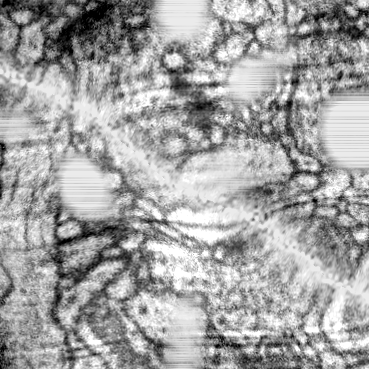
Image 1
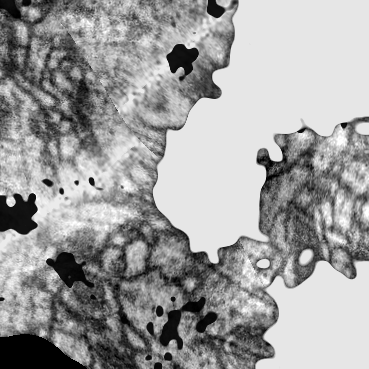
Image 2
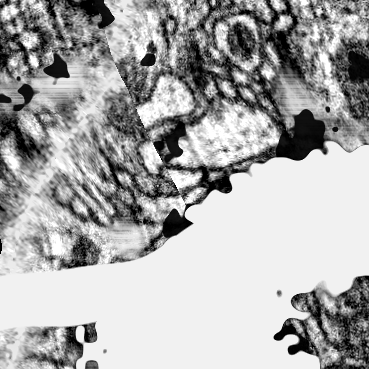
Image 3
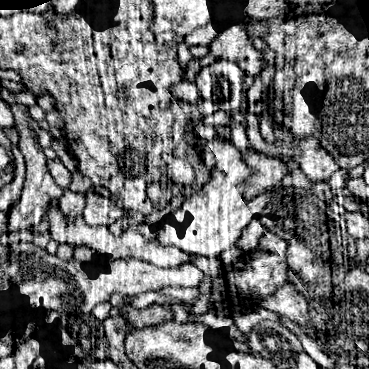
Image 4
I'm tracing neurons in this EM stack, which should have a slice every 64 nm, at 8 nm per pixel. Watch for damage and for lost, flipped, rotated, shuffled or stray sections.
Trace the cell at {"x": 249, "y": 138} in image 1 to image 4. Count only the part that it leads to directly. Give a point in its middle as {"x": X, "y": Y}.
{"x": 211, "y": 225}

